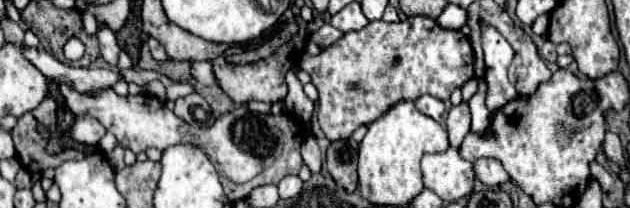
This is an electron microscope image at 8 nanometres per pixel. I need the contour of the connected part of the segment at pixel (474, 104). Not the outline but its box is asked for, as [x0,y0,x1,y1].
[468,77,492,137]

